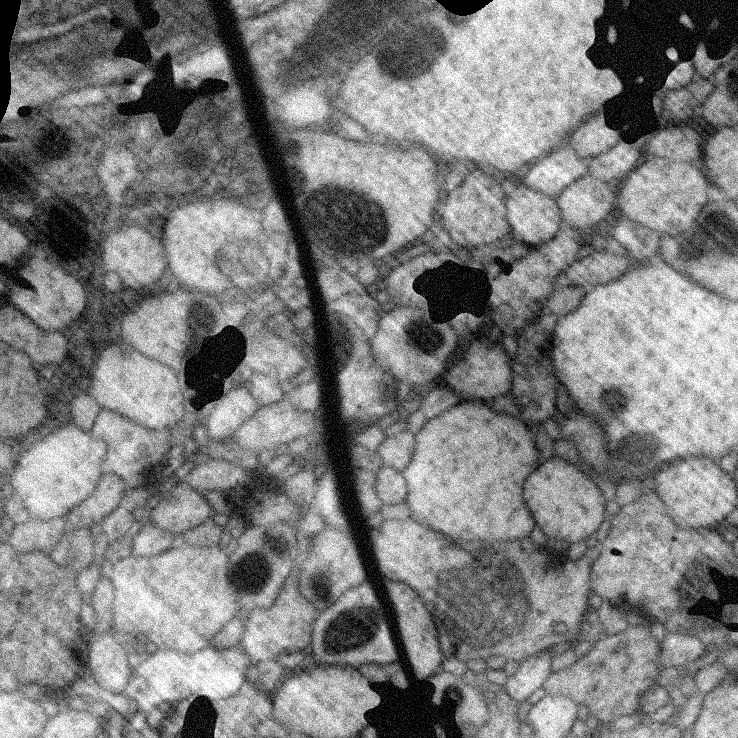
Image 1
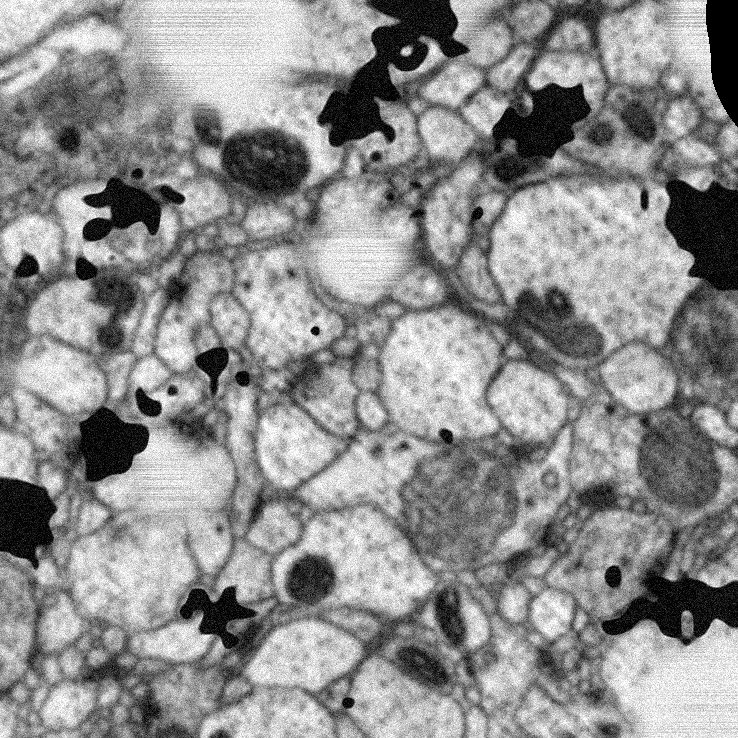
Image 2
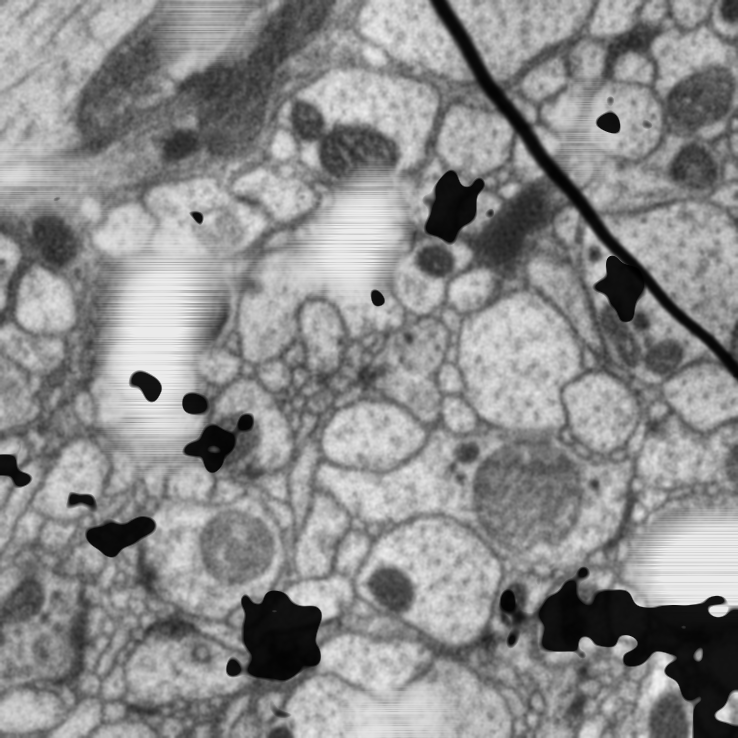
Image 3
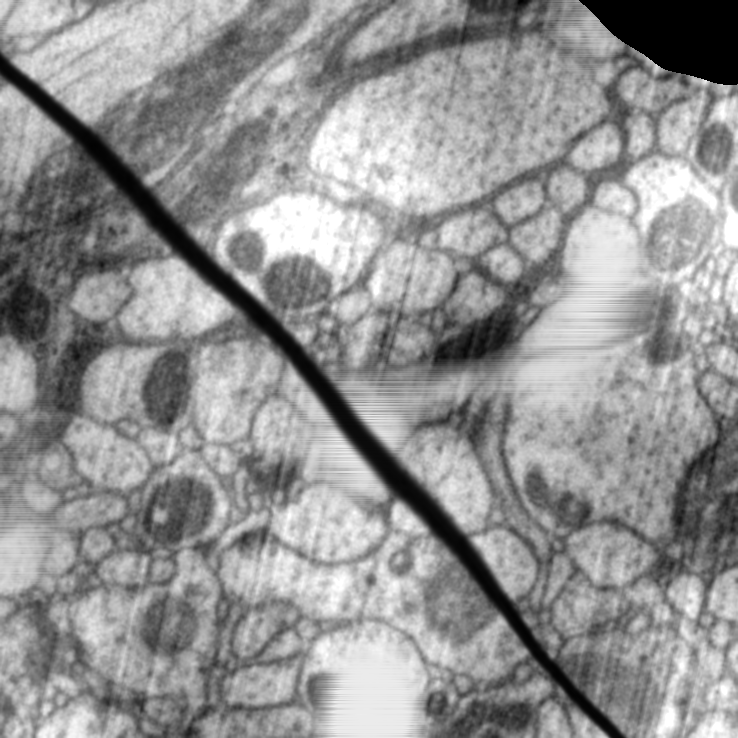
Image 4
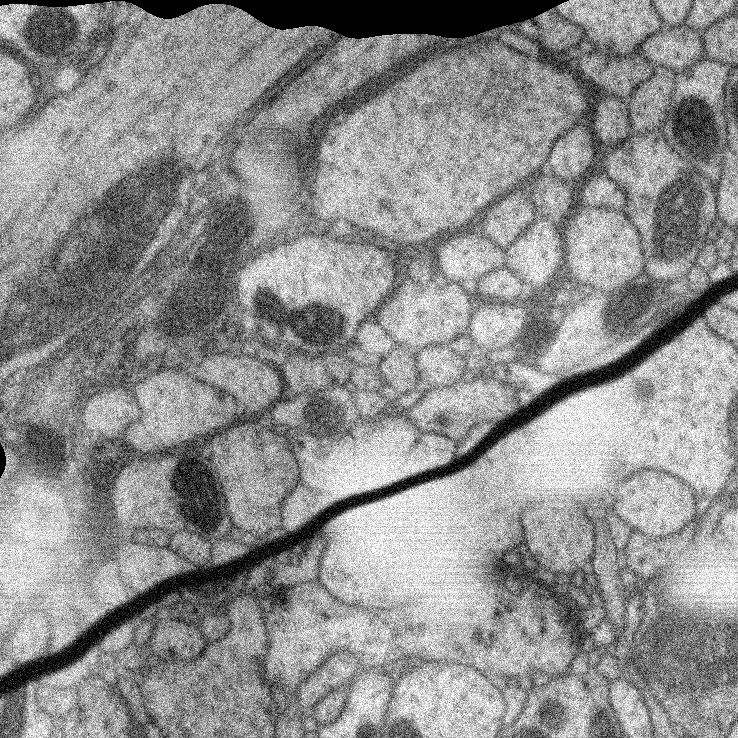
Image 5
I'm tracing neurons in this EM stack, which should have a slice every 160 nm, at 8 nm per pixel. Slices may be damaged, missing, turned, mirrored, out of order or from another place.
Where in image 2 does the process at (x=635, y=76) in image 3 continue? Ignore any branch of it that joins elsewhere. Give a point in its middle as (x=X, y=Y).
(x=572, y=34)

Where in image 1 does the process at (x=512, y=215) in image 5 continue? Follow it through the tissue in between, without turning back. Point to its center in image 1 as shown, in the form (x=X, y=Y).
(x=594, y=137)

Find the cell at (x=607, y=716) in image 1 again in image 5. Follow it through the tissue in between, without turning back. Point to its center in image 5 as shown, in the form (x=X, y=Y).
(x=707, y=633)

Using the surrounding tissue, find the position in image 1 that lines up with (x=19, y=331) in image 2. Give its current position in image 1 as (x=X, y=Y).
(x=113, y=344)

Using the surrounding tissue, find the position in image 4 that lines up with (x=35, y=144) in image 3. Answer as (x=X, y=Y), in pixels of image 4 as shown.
(x=12, y=201)

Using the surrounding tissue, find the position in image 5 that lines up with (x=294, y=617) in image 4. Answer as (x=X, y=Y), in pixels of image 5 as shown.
(x=349, y=663)

